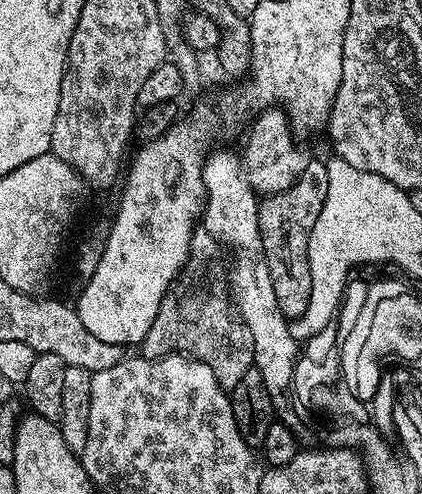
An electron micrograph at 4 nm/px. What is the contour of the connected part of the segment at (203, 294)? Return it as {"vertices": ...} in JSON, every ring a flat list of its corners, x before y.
{"vertices":[[196,230,193,234,189,259,180,270,171,289,165,294,157,310,157,318,153,318,153,326,149,326,149,334,145,334,143,339,141,354,146,360,159,360,163,356,182,354,205,362,205,366,213,370,213,378,217,378,217,382,224,390,237,386,245,370,254,365,253,334,249,334,249,330,243,325,231,303,228,257,225,255,223,245,218,244,209,233]]}

